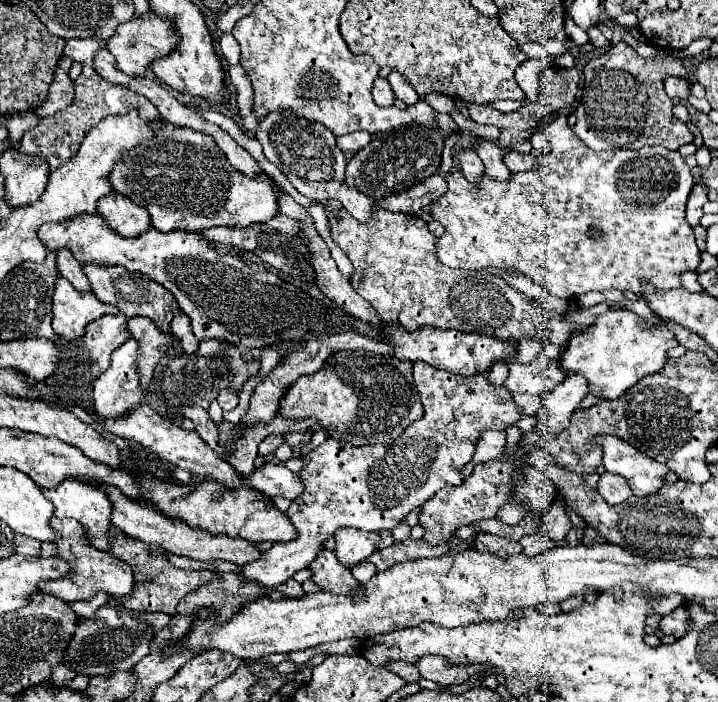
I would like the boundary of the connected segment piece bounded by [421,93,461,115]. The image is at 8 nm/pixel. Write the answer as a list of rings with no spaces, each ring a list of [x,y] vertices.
[[[431,93],[427,97],[421,97],[425,103],[429,103],[431,107],[435,107],[435,111],[439,113],[447,113],[447,115],[453,115],[453,113],[461,113],[459,107],[455,105],[455,99],[447,97],[447,95],[439,95],[439,93]]]

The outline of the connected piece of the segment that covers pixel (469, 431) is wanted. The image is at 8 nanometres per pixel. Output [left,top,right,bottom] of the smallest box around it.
[241,361,523,589]

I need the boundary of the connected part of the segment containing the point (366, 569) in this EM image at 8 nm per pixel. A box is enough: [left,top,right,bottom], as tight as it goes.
[351,563,377,583]

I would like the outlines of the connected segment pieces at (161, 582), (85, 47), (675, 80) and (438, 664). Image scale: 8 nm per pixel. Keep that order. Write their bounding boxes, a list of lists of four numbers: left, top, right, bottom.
[[111,527,215,617],[19,37,159,171],[665,77,691,99],[415,655,491,685]]

